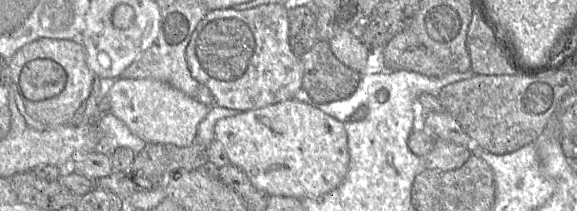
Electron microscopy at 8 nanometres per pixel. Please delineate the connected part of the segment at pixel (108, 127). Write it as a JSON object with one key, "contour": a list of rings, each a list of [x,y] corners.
{"contour":[[[112,112],[102,116],[98,129],[98,149],[104,153],[111,154],[117,148],[128,147],[137,154],[146,145],[143,139],[133,134],[128,126]]]}

